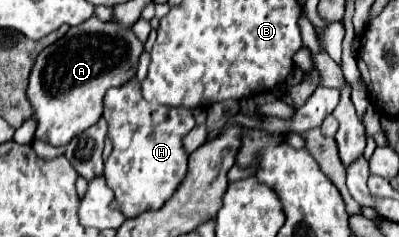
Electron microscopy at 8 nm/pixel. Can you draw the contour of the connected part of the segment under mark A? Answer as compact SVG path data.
M96 16L70 28L64 38L44 48L36 58L28 84L28 100L38 118L36 138L52 146L64 146L76 134L94 126L102 116L106 90L122 86L136 76L142 52L144 44L138 42L132 28L102 22Z

